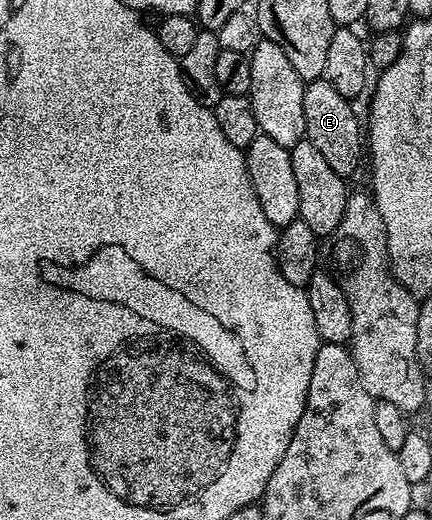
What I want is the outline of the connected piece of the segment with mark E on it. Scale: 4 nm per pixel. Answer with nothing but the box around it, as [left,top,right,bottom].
[303,79,363,178]

